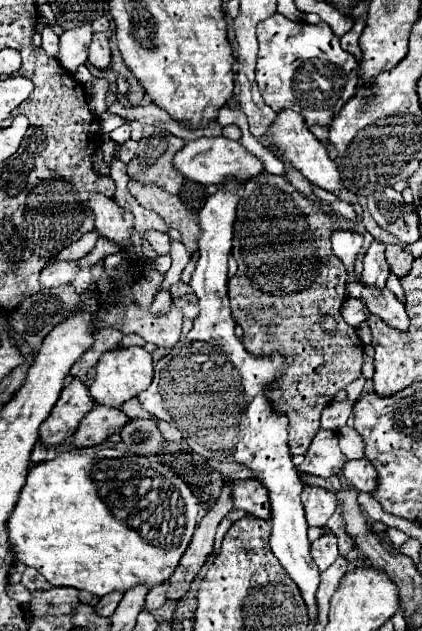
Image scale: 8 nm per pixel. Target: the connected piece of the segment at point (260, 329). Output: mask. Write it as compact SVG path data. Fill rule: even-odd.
M261 174L255 180L249 180L243 186L239 204L237 204L237 220L233 232L233 248L239 268L235 276L229 280L229 302L233 320L243 328L243 346L249 354L269 356L279 352L287 360L287 370L277 374L269 384L267 400L271 402L275 412L281 412L289 418L289 450L291 454L305 454L313 436L321 428L319 416L321 410L333 402L335 392L347 388L353 380L361 376L363 364L363 344L359 344L359 336L355 328L345 326L341 318L341 304L345 302L345 282L347 272L343 262L331 250L331 234L335 230L345 230L339 226L341 220L319 212L317 204L299 194L285 176ZM323 316L333 316L337 326L333 332L323 330Z

